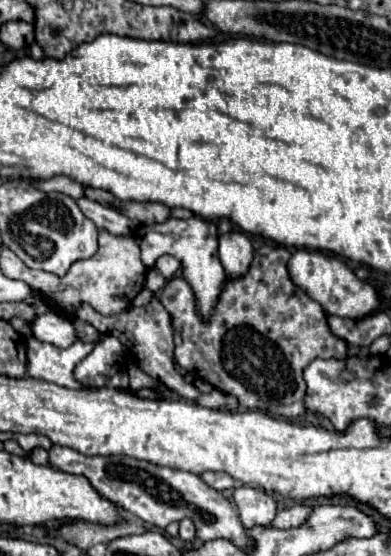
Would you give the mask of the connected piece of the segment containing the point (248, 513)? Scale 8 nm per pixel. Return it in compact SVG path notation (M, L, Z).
M240 486L240 488L234 488L232 498L238 508L240 522L246 528L268 526L268 522L272 522L272 518L276 516L276 502L264 490Z

